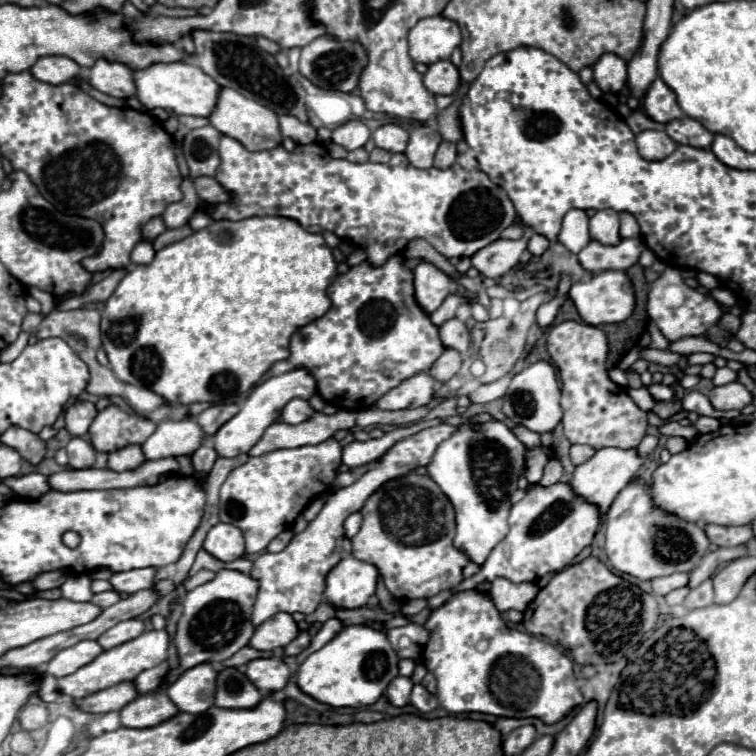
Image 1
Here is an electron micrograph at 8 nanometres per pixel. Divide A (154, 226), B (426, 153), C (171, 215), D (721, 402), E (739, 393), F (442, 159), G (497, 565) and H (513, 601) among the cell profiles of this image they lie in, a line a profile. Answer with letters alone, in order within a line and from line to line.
A
B
C
D E
F
G
H

